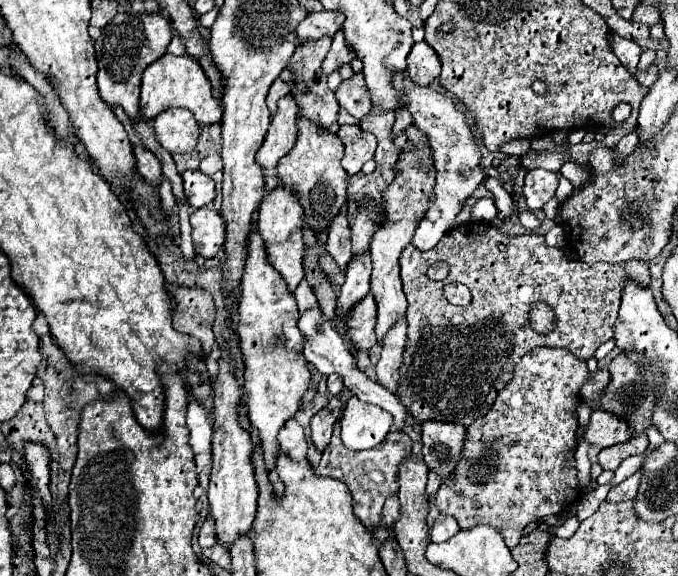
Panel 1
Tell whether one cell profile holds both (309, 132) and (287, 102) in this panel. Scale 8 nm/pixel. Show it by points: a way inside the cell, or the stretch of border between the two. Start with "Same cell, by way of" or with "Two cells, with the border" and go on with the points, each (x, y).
Two cells, with the border (277, 166), (277, 163), (295, 146), (298, 135), (297, 121), (300, 116)

